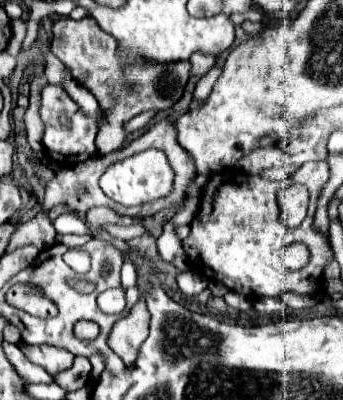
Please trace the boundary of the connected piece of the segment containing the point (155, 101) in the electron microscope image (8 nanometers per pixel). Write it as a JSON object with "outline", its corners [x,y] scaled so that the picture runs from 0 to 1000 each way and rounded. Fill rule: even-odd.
{"outline":[[[251,40],[239,50],[175,45],[152,70],[152,135],[181,150],[216,200],[257,220],[303,280],[303,305],[292,310],[280,365],[297,390],[338,380],[356,370],[367,330],[356,320],[362,305],[414,285],[414,280],[478,280],[501,270],[536,235],[536,220],[554,200],[554,155],[443,155],[443,150],[402,150],[397,160],[362,160],[344,140],[344,105],[332,90],[303,80],[274,45]]]}

